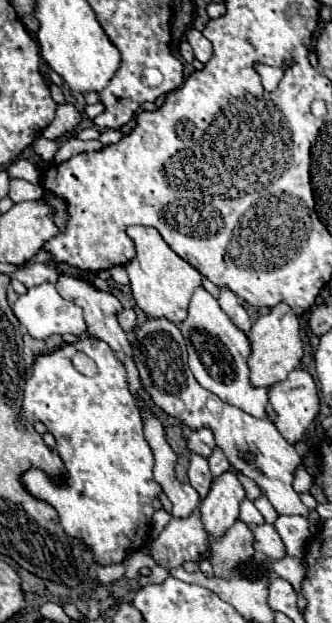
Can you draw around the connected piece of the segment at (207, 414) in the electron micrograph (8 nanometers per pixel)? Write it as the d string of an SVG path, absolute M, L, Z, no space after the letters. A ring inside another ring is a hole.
M147 319L133 329L131 345L143 389L151 395L151 401L157 407L161 407L171 417L177 417L191 429L209 427L215 435L215 443L223 449L229 463L261 487L261 491L279 515L307 517L310 510L301 503L299 493L293 489L295 471L303 463L295 447L281 437L271 417L257 419L241 411L239 407L217 399L217 395L213 395L195 381L187 365L185 339L175 323L167 319Z

